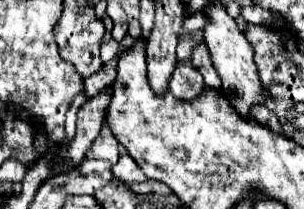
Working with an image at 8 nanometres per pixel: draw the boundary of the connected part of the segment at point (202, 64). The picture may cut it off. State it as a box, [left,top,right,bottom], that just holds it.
[191,43,221,89]

